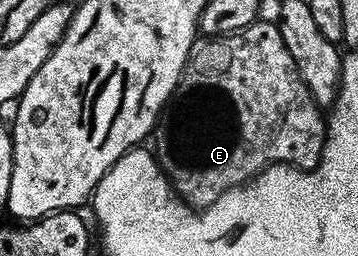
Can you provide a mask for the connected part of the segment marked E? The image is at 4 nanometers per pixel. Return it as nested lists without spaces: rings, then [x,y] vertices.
[[[257,19],[251,25],[247,25],[244,29],[237,29],[234,33],[204,35],[193,41],[184,64],[184,70],[180,76],[178,95],[174,95],[169,99],[167,105],[164,106],[163,113],[160,114],[159,121],[156,123],[154,156],[160,162],[160,167],[169,181],[172,182],[173,189],[193,207],[213,205],[218,199],[218,195],[222,195],[235,185],[243,185],[245,181],[255,177],[256,174],[261,173],[270,165],[295,165],[297,169],[313,169],[320,161],[326,136],[325,114],[316,104],[312,93],[300,77],[300,73],[295,67],[294,59],[291,58],[290,51],[287,50],[286,43],[283,42],[279,24],[272,22],[271,25],[270,22],[264,20]]]

